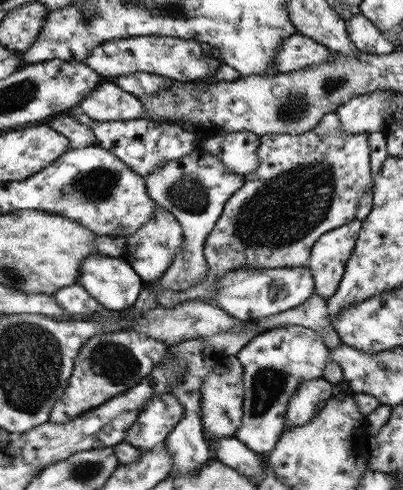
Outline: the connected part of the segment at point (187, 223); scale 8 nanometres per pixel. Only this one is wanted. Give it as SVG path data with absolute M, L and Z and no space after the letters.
M197 144L190 154L154 168L144 178L151 198L157 205L172 212L184 229L183 246L157 285L184 292L185 289L200 283L202 277L207 274L208 266L203 254L206 236L218 221L226 200L242 187L245 177L226 170L219 157L209 154Z

